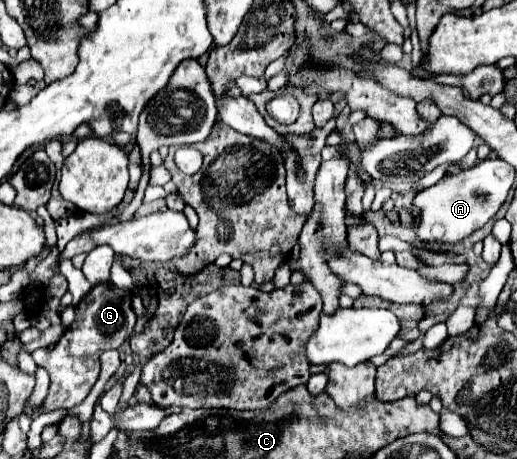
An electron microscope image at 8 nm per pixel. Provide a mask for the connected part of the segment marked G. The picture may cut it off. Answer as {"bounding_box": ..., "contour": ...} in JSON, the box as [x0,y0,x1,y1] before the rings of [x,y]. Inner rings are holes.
{"bounding_box":[31,283,137,413],"contour":[[[113,283],[95,285],[75,307],[75,313],[75,323],[65,329],[53,351],[35,349],[31,353],[35,363],[43,365],[51,377],[49,395],[43,401],[45,413],[59,407],[71,409],[79,405],[89,395],[99,377],[99,353],[121,347],[131,337],[137,321],[131,311],[131,293],[127,289],[115,287]]]}

